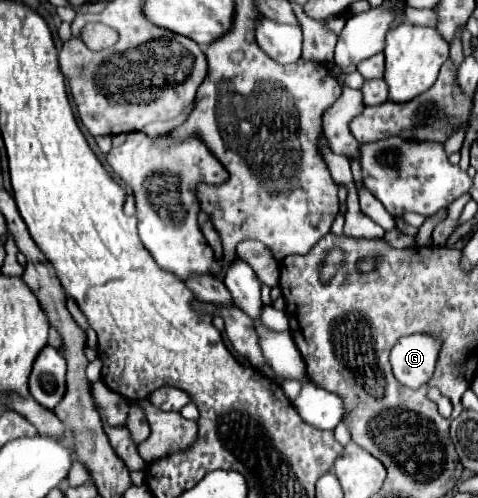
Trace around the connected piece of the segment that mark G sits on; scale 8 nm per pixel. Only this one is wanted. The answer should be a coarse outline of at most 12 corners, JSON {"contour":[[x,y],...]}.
{"contour":[[427,332],[391,350],[395,378],[419,388],[433,376],[441,342]]}

